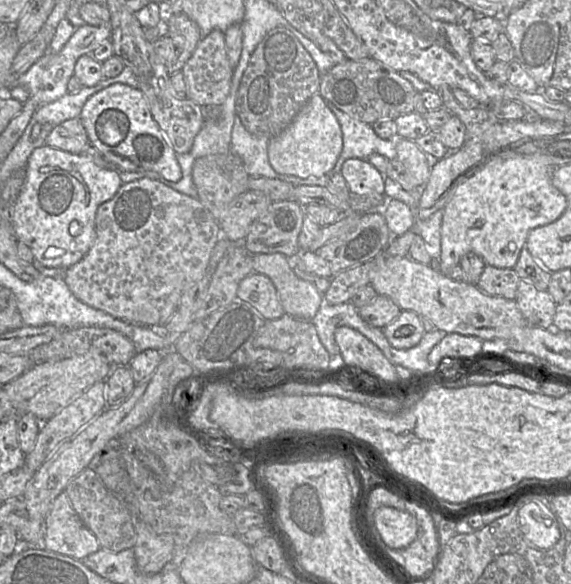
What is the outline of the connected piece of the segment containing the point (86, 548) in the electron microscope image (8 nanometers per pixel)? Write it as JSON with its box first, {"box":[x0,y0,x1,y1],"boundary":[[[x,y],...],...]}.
{"box":[42,491,100,560],"boundary":[[[65,491],[56,497],[46,516],[42,548],[75,560],[82,560],[100,549],[95,535],[79,518]]]}

